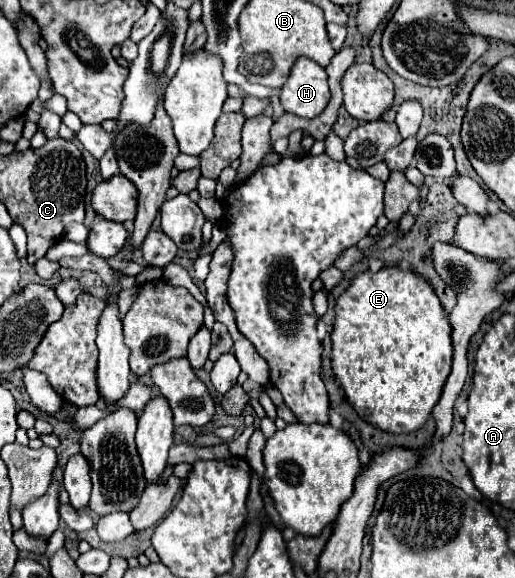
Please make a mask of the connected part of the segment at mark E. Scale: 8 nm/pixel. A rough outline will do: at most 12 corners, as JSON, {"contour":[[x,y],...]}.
{"contour":[[413,271],[337,299],[333,373],[357,415],[421,429],[451,325]]}

